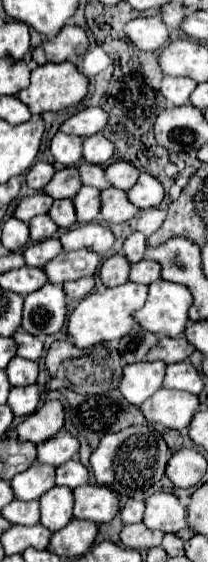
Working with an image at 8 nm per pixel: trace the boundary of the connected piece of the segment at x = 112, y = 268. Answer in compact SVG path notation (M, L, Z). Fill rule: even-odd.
M114 254L104 260L100 268L100 278L104 286L120 286L128 282L130 274L130 260L126 260L124 254Z

